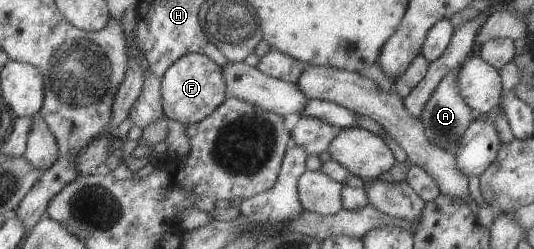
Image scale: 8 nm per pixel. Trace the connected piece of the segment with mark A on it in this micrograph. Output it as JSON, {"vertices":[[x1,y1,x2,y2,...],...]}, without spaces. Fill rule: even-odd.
{"vertices":[[449,71,437,83,435,90,427,99,423,110,417,117,421,123,425,138,433,145,446,150,448,153,454,153,459,139,464,130,472,123,474,117,473,110,465,104,465,101,459,96,457,84,457,71]]}

